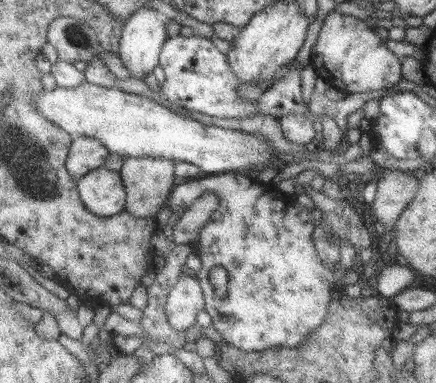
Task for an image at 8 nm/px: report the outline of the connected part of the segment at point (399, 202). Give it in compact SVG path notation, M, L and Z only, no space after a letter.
M396 169L380 173L376 180L376 194L368 208L373 211L376 222L383 224L384 236L391 238L394 222L417 192L419 175Z

